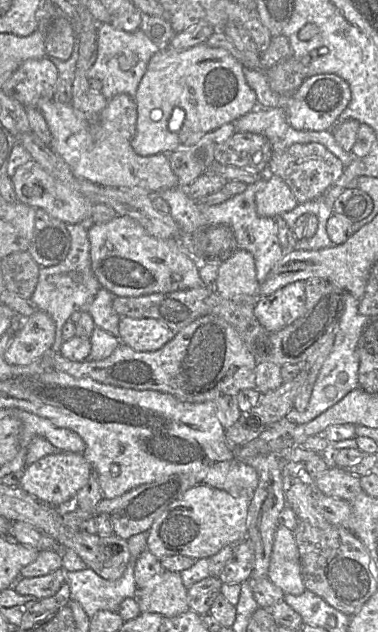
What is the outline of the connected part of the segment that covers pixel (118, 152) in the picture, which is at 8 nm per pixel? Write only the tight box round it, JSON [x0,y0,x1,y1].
[37,94,178,193]

